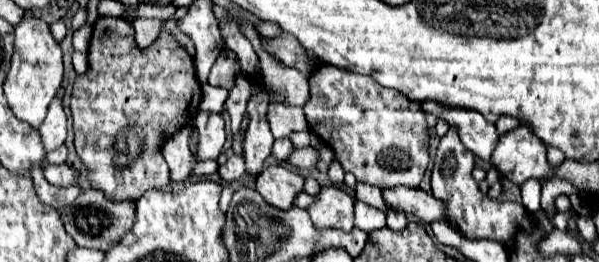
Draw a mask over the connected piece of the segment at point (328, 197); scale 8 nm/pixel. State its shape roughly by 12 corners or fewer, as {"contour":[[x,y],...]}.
{"contour":[[323,187],[309,207],[321,229],[353,229],[353,199]]}

